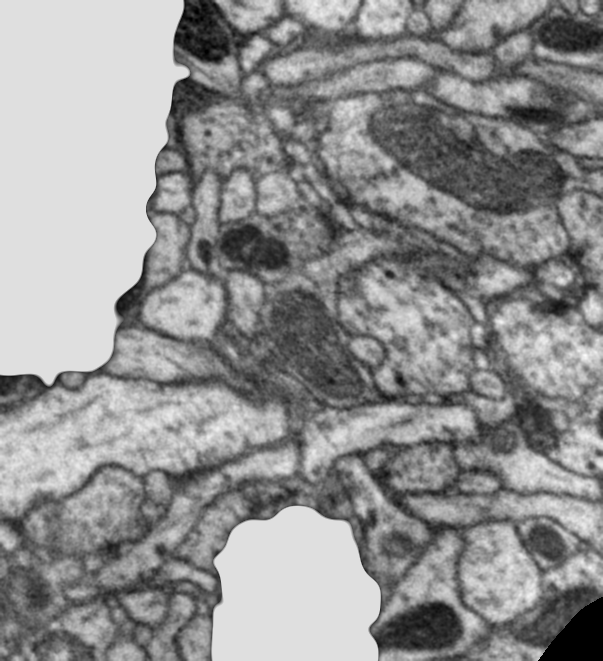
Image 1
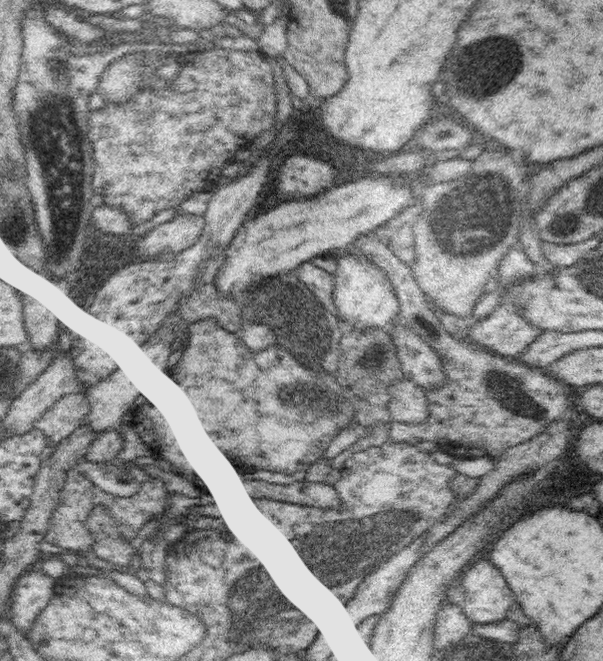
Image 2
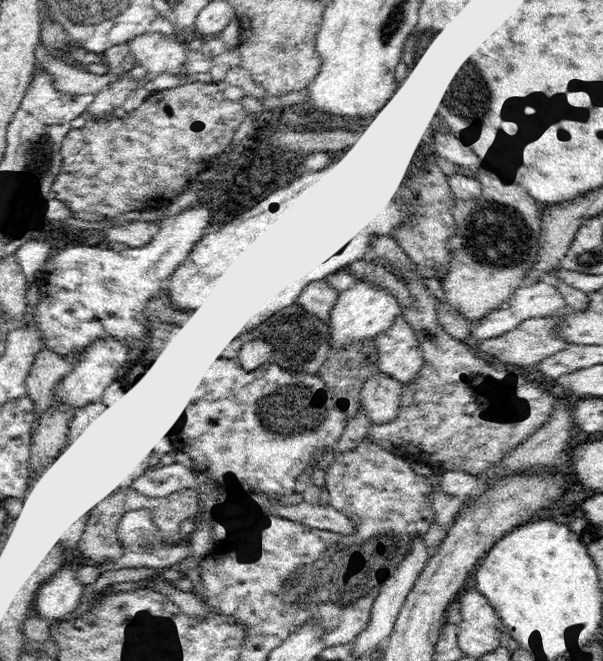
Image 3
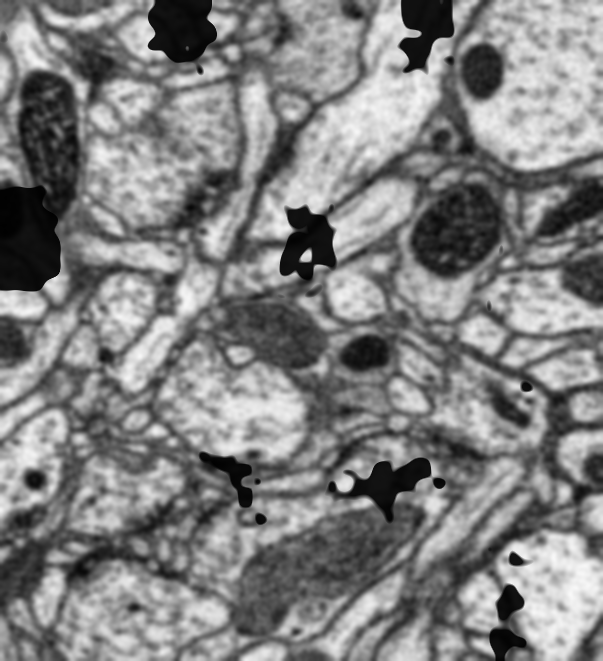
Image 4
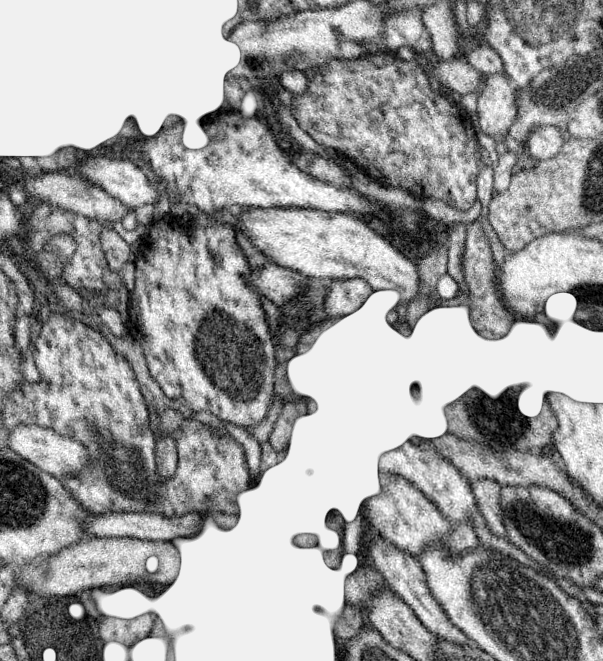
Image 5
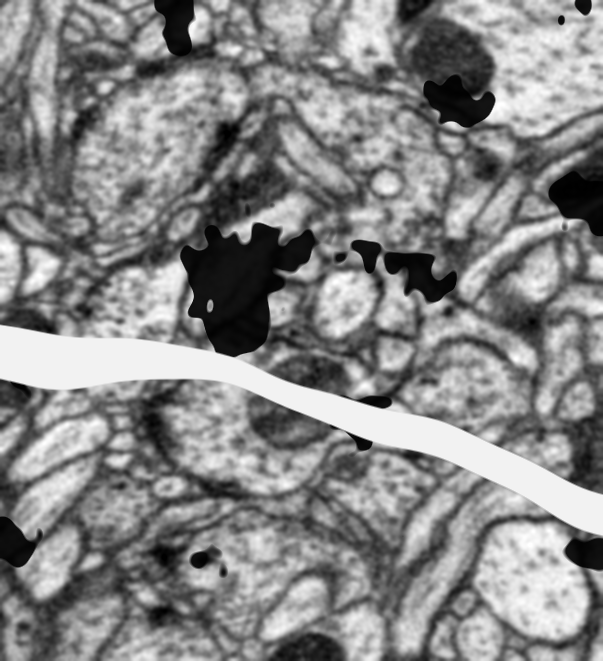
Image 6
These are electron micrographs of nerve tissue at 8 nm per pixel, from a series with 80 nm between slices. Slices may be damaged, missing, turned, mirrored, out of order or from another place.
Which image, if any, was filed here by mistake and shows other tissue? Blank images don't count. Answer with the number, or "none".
none

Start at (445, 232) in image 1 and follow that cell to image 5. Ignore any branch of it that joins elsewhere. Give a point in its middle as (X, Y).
(89, 390)

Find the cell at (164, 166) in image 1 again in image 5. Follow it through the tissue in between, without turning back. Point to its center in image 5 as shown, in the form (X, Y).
(405, 575)

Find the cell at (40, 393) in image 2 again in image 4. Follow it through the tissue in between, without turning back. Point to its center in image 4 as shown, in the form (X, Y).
(83, 351)

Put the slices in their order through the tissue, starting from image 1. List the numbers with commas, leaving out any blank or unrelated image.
1, 4, 2, 3, 5, 6

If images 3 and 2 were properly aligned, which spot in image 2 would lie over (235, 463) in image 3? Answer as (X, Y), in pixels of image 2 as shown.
(237, 444)

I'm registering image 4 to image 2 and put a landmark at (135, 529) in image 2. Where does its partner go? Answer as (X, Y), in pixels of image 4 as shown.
(153, 513)

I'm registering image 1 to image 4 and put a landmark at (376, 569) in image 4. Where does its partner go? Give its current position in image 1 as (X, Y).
(428, 112)

